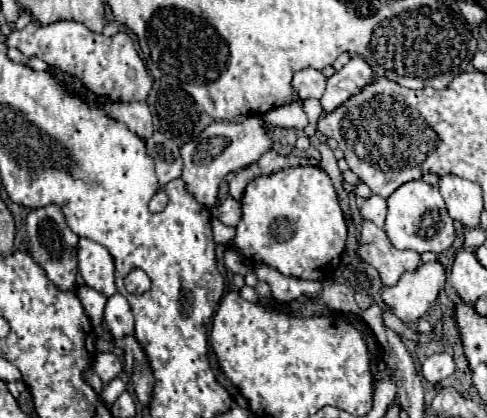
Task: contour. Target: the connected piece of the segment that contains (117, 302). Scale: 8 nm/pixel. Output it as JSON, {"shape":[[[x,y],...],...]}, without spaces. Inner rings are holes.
{"shape":[[[116,292],[108,298],[104,310],[104,324],[114,340],[122,340],[124,336],[134,334],[134,316],[128,300],[122,294]]]}

